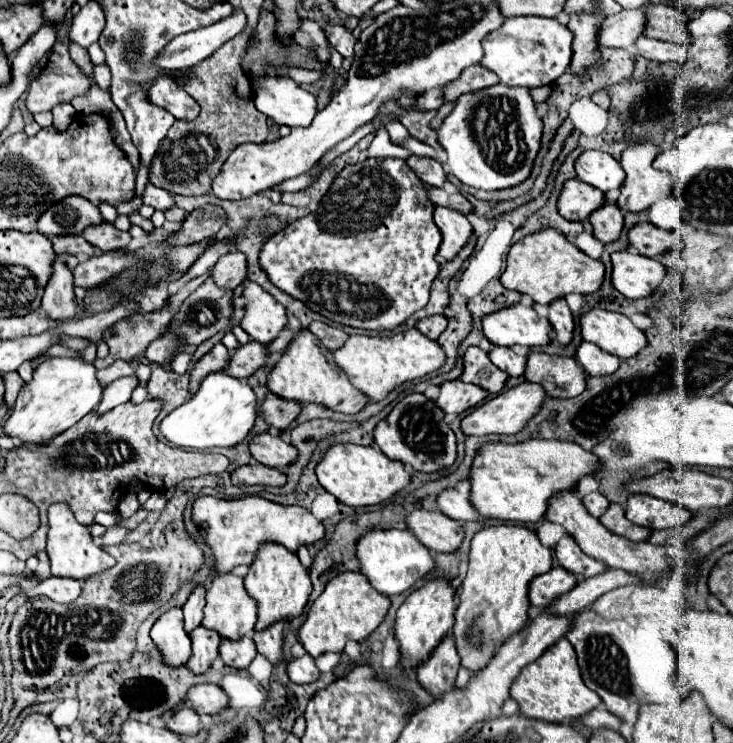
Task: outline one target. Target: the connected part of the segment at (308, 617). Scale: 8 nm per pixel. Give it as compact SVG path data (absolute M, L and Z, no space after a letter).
M341 572L327 582L321 596L305 614L305 622L297 630L297 638L309 656L319 656L323 652L343 652L347 640L359 642L367 638L381 624L387 608L389 598L373 590L361 572Z

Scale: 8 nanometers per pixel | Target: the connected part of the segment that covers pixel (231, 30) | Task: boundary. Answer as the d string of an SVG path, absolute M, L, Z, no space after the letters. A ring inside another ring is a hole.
M233 12L225 20L205 26L201 30L175 36L155 58L155 66L161 70L181 70L195 66L197 62L211 56L227 40L237 36L245 28L245 14Z

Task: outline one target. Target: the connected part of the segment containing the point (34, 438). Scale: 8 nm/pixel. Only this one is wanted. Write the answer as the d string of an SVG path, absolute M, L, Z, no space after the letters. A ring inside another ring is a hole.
M81 356L45 358L35 368L33 380L21 388L3 430L9 436L19 436L23 442L41 444L65 432L85 414L95 410L103 398L103 390L105 388L97 378L97 368L93 362L85 362Z

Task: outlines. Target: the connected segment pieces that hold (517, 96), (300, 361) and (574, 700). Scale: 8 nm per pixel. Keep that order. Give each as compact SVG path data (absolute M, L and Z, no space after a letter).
M495 84L477 92L461 94L455 100L455 106L449 112L449 116L445 116L441 126L435 128L437 140L447 152L449 170L463 184L481 188L481 190L499 190L499 188L509 188L523 182L529 176L533 160L539 152L541 130L543 130L543 122L535 112L535 104L527 88L509 88L505 84Z
M307 328L295 332L293 340L285 348L279 362L267 374L267 386L273 394L283 398L293 398L299 402L319 402L337 412L355 414L367 404L367 396L353 388L345 372L337 368L331 360L331 354L325 350L321 340Z
M565 638L555 642L539 656L539 660L527 664L521 670L521 674L511 684L511 698L519 704L523 716L545 722L571 722L601 704L601 698L585 688L577 668L577 656Z

